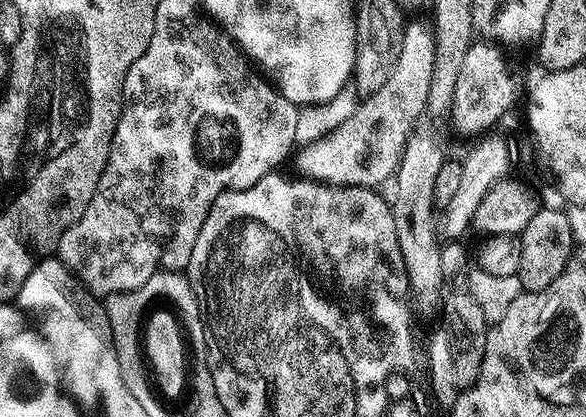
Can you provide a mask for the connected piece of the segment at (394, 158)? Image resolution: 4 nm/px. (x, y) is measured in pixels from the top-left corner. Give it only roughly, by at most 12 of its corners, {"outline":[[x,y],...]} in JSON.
{"outline":[[406,24],[388,82],[296,152],[303,177],[377,189],[423,119],[434,33]]}

